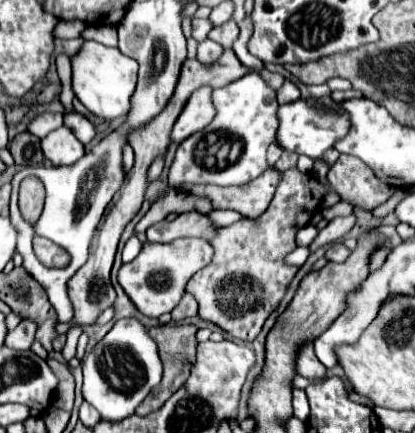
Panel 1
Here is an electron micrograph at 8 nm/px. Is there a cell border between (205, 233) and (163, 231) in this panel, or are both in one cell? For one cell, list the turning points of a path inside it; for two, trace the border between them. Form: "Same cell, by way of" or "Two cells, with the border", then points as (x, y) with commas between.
Same cell, by way of (184, 231)

